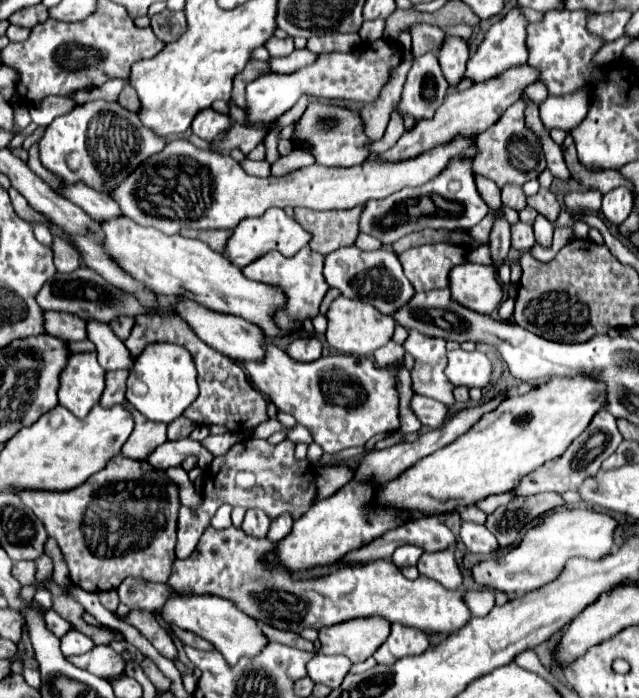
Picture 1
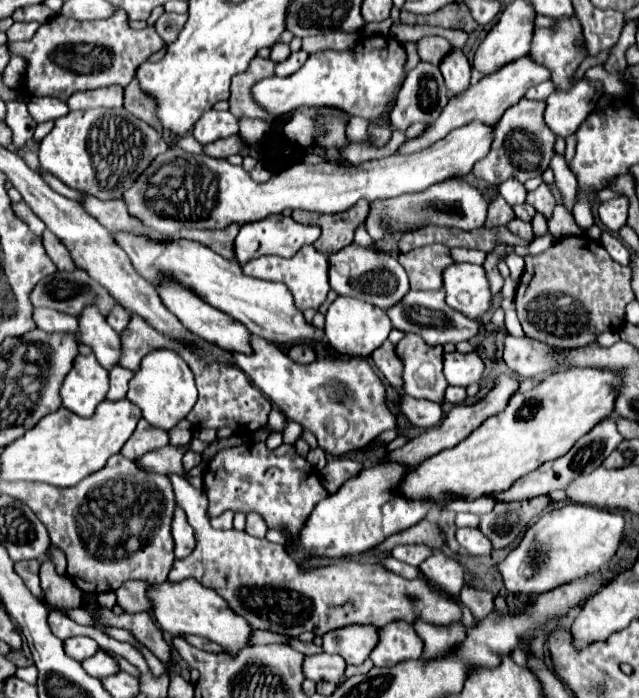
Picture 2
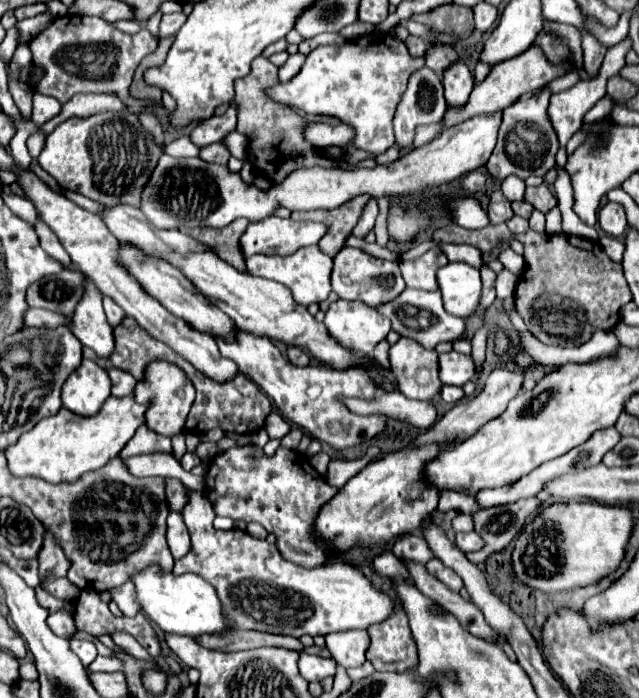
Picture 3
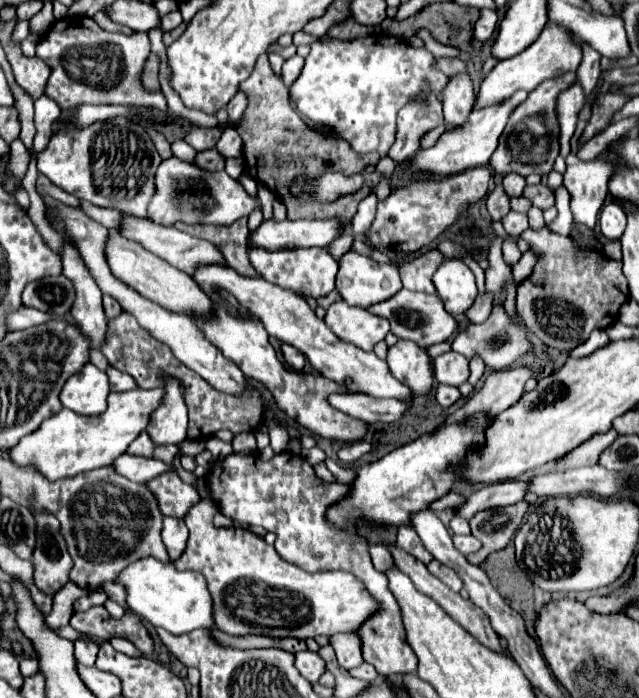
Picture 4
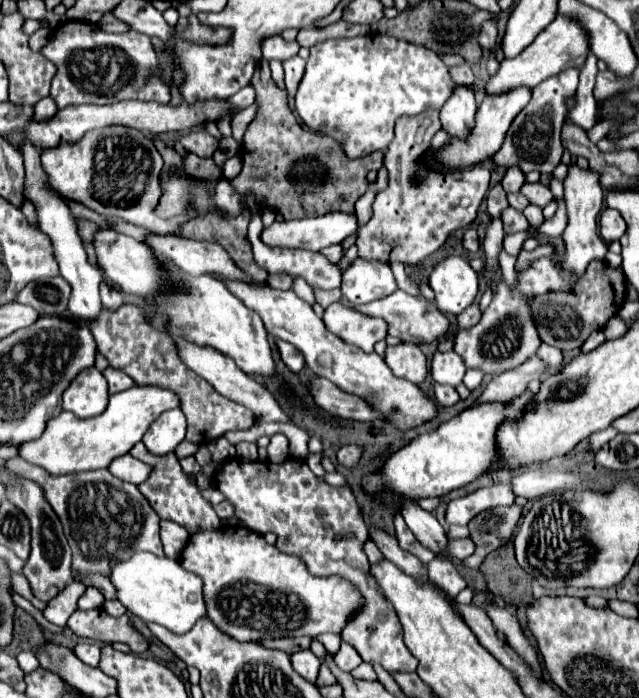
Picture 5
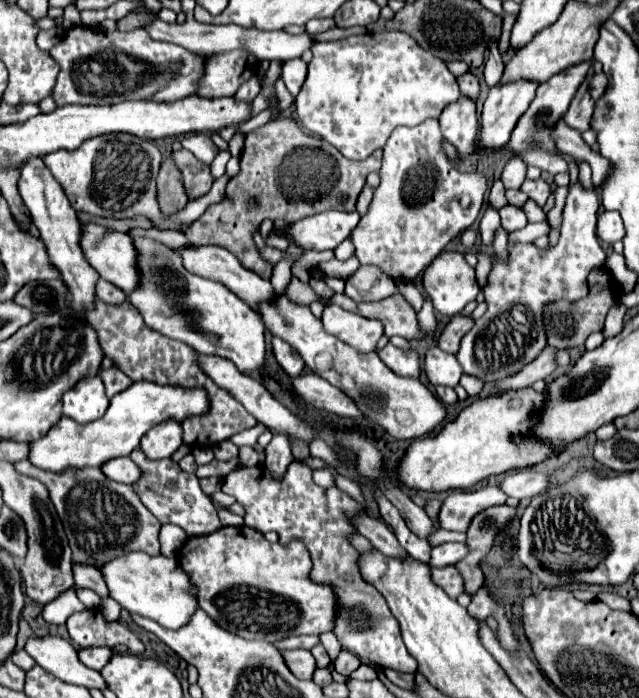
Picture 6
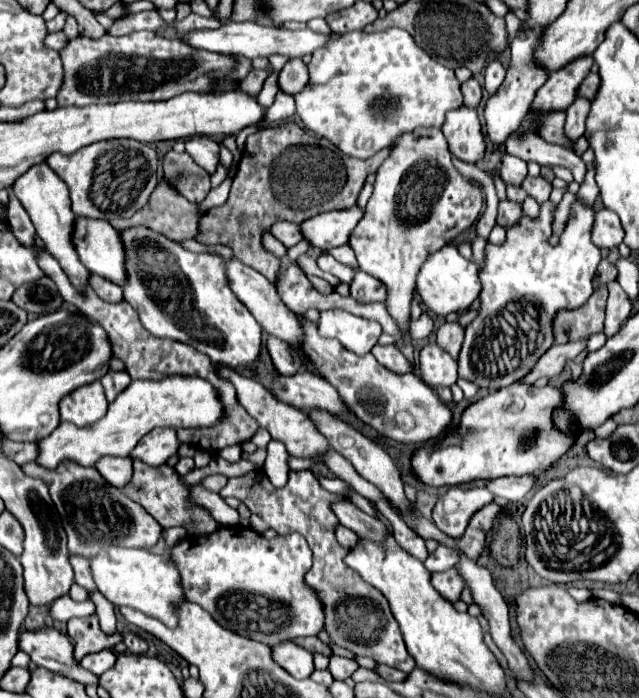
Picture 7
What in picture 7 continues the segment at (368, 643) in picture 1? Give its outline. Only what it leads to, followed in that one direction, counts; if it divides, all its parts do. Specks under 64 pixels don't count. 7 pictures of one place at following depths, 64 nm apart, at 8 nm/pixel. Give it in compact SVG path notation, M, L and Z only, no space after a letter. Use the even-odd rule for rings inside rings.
M332 656L330 664L328 664L328 670L334 676L334 680L348 680L358 670L358 664L352 658Z

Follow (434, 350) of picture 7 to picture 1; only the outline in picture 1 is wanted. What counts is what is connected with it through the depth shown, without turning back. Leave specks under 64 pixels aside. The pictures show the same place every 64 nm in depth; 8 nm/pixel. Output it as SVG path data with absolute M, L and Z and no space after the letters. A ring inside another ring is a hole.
M452 350L448 352L448 366L446 366L446 376L454 386L486 386L490 382L490 360L486 354L474 350L474 352L464 352L464 350Z

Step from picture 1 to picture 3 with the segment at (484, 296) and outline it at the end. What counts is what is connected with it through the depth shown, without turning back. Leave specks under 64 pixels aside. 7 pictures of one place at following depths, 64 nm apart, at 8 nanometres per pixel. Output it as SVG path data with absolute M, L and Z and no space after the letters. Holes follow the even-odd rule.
M450 262L436 274L438 288L444 298L444 308L460 318L474 314L480 300L480 272L464 262Z

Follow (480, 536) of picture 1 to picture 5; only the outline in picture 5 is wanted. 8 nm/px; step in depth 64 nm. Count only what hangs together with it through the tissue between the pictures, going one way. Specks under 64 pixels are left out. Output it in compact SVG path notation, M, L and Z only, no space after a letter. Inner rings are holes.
M470 538L450 540L448 546L446 546L446 550L442 552L442 556L438 556L438 558L446 560L446 556L452 556L452 558L456 558L456 560L464 560L464 558L468 558L472 552L474 552L474 546L472 546L472 540L470 540Z

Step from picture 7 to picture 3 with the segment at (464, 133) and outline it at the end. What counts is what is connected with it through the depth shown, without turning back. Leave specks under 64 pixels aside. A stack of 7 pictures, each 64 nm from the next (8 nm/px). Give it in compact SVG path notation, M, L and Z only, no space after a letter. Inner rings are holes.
M460 60L454 64L452 70L444 72L444 98L448 108L462 108L468 102L468 96L474 88L474 80L466 64Z

